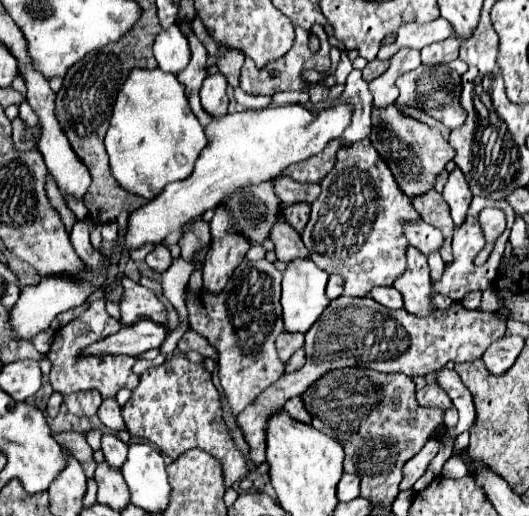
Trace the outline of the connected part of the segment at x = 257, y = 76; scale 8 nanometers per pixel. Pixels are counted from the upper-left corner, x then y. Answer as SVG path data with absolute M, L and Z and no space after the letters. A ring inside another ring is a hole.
M312 26L310 30L296 28L296 40L294 40L294 46L290 48L290 52L286 56L282 56L282 60L276 60L274 64L268 64L262 70L258 70L252 60L246 60L242 66L242 72L240 72L240 88L246 94L254 94L254 96L274 94L274 92L284 92L284 90L302 90L306 86L306 82L300 78L300 72L310 70L310 68L318 70L322 76L328 76L328 72L330 72L330 42L328 42L328 34L324 32L322 26ZM312 34L318 36L318 40L320 40L318 52L312 52L308 48Z

